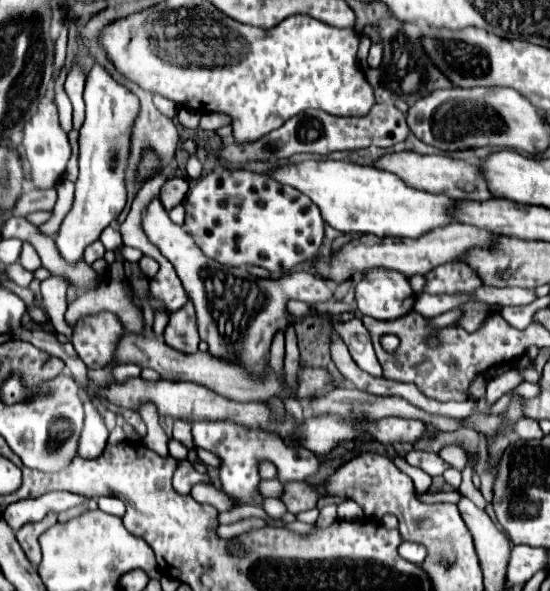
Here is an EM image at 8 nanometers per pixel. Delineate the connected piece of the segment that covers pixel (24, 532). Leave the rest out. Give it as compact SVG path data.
M48 514L44 520L34 522L34 524L28 524L28 526L24 526L24 528L20 528L20 530L16 532L18 544L22 546L26 558L28 558L34 566L40 564L40 544L38 544L38 536L40 536L40 532L48 530L52 524L56 524L56 514Z

